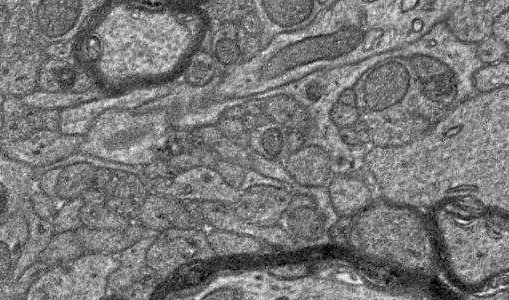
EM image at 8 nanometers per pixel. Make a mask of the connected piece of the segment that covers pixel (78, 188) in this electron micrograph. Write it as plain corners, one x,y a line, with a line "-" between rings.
84,162
64,167
57,182
58,200
70,200
81,196
90,188
95,171
94,166

